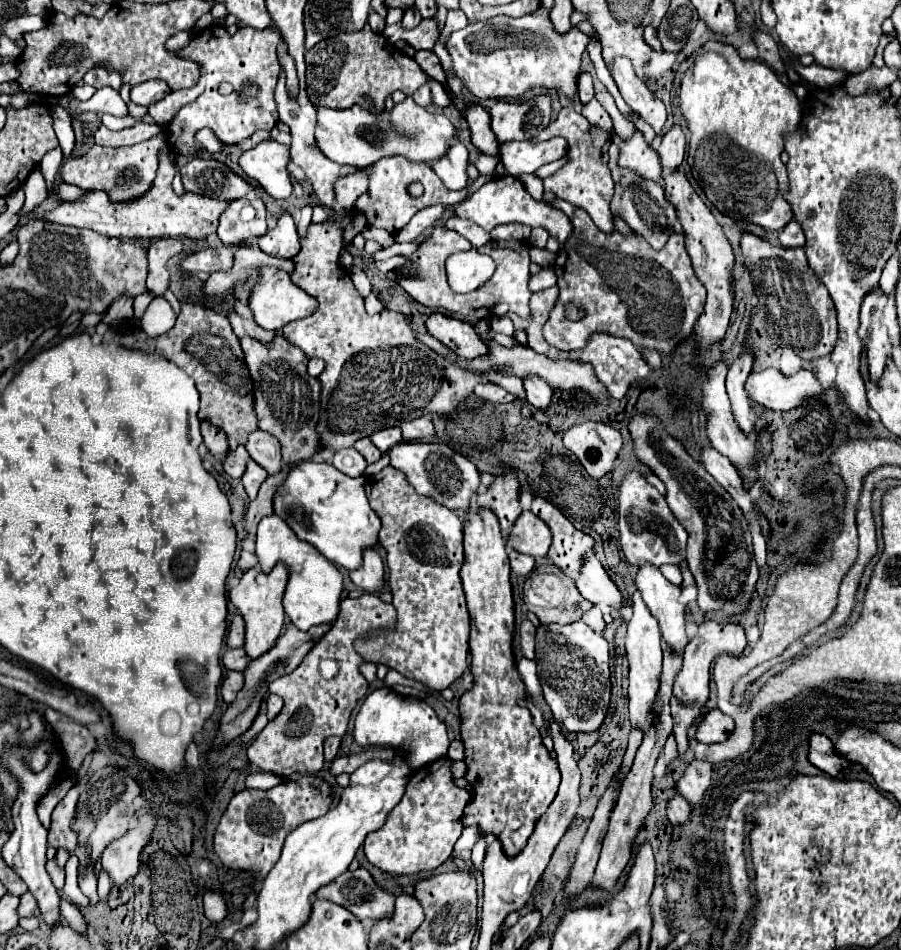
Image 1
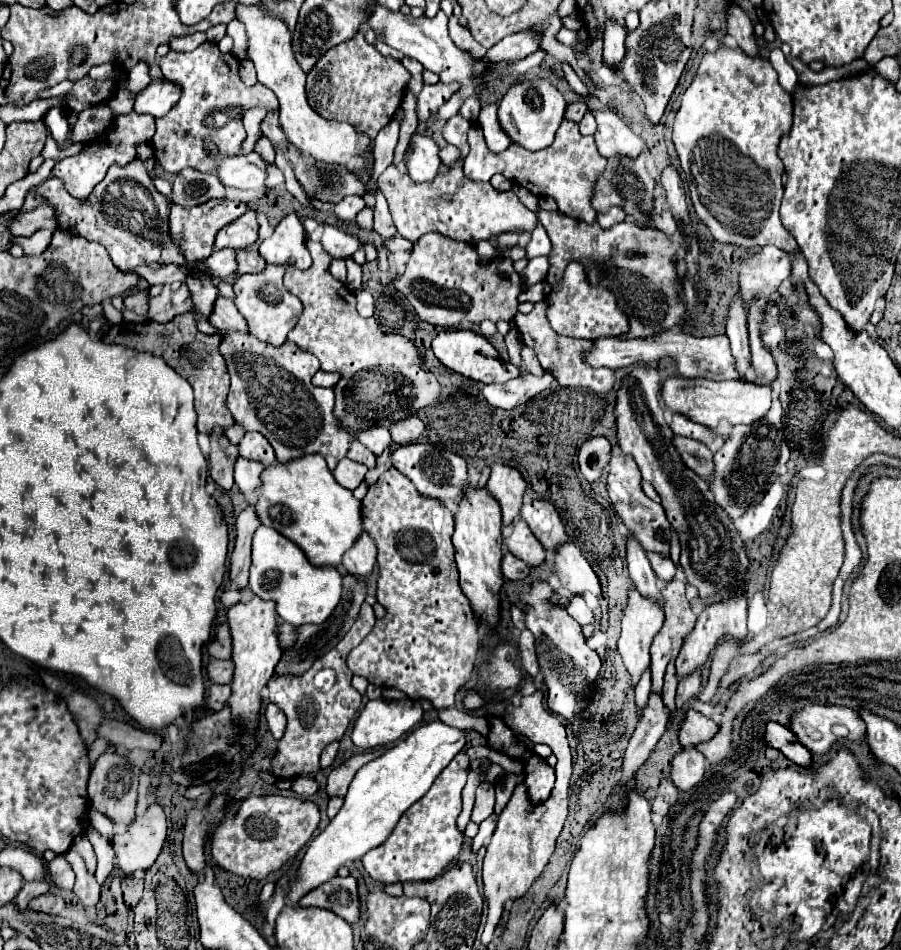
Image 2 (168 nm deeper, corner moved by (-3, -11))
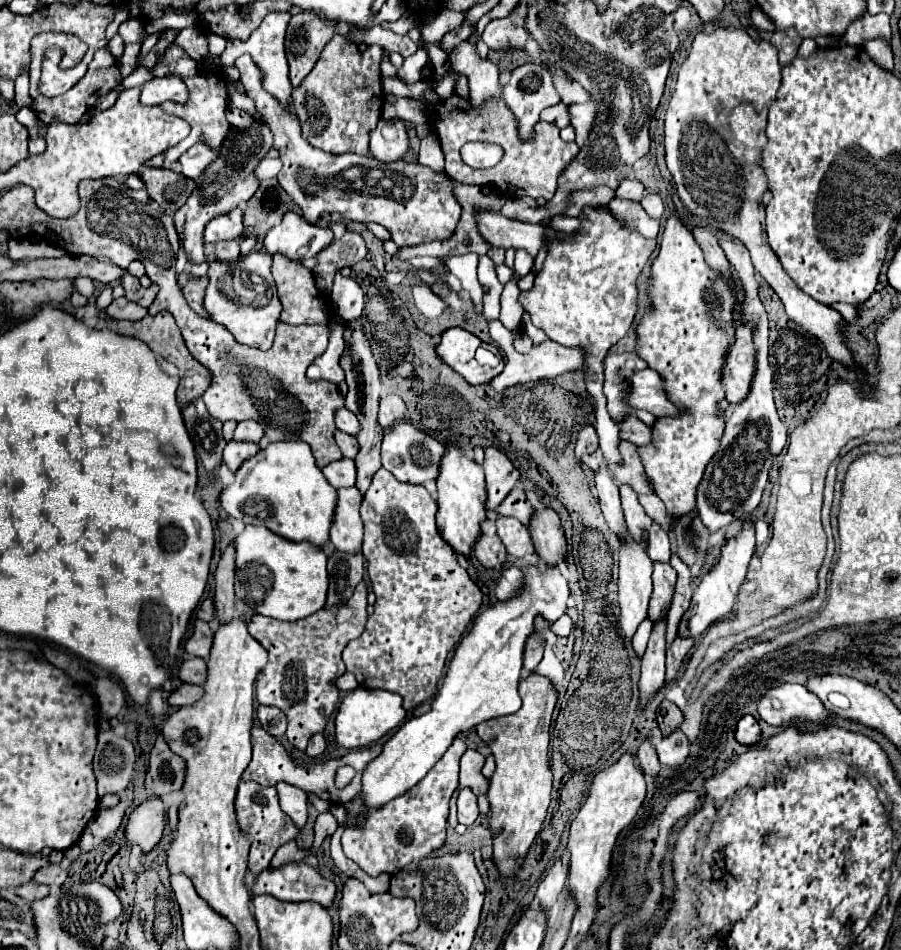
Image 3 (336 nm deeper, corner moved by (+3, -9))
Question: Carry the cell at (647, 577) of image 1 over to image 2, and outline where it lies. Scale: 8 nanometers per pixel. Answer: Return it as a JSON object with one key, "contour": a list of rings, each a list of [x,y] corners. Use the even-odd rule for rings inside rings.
{"contour":[[[628,536],[626,542],[626,552],[628,552],[628,570],[630,570],[630,578],[634,582],[634,586],[638,588],[640,594],[654,598],[662,604],[662,594],[656,586],[656,574],[648,562],[646,552],[640,548],[638,540],[634,540],[634,536]]]}

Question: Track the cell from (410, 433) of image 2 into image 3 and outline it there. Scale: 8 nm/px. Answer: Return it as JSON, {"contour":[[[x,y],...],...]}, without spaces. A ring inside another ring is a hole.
{"contour":[[[396,394],[384,396],[384,398],[380,400],[378,420],[380,420],[380,426],[382,426],[384,430],[390,430],[390,426],[394,426],[396,422],[406,420],[406,404],[402,402],[402,398],[396,396]]]}

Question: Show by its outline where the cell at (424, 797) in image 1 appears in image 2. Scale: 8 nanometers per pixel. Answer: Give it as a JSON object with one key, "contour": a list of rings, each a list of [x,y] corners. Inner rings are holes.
{"contour":[[[466,750],[458,752],[454,760],[440,772],[434,780],[432,788],[410,806],[394,826],[392,836],[388,836],[382,846],[372,848],[362,856],[362,866],[370,874],[370,878],[392,884],[392,882],[416,882],[416,880],[432,880],[442,874],[452,860],[460,854],[464,836],[456,828],[456,818],[462,810],[460,792],[466,784],[468,776],[468,754]]]}

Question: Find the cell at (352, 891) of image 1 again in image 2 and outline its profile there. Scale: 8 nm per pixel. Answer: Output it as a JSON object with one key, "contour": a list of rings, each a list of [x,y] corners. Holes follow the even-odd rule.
{"contour":[[[352,876],[328,880],[326,884],[314,888],[314,892],[308,892],[306,896],[302,896],[298,904],[332,910],[336,916],[344,918],[348,924],[358,922],[358,916],[360,916],[358,890],[356,890],[356,880]]]}

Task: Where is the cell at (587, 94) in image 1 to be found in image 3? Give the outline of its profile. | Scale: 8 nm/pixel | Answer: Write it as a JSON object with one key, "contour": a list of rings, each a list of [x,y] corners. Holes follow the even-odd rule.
{"contour":[[[560,102],[560,104],[556,104],[556,106],[548,108],[548,110],[544,110],[544,112],[540,114],[540,120],[544,120],[544,122],[552,122],[552,124],[556,124],[558,128],[566,128],[566,126],[570,124],[568,104]]]}

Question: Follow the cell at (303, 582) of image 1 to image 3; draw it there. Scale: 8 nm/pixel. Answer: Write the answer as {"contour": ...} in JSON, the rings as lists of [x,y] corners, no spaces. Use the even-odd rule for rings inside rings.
{"contour":[[[246,525],[236,538],[236,596],[252,610],[276,620],[300,620],[326,604],[326,554],[310,542],[294,544],[264,526]]]}

